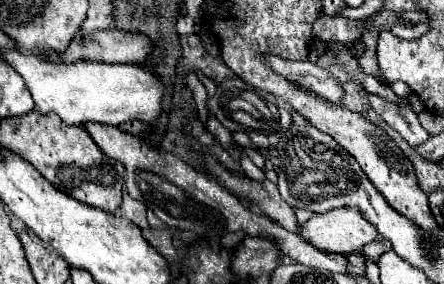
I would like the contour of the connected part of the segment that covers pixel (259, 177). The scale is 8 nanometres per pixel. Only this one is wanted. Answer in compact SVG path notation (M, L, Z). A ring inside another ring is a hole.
M242 154L239 163L244 173L251 179L257 182L262 182L265 180L264 173L251 161L247 155Z

